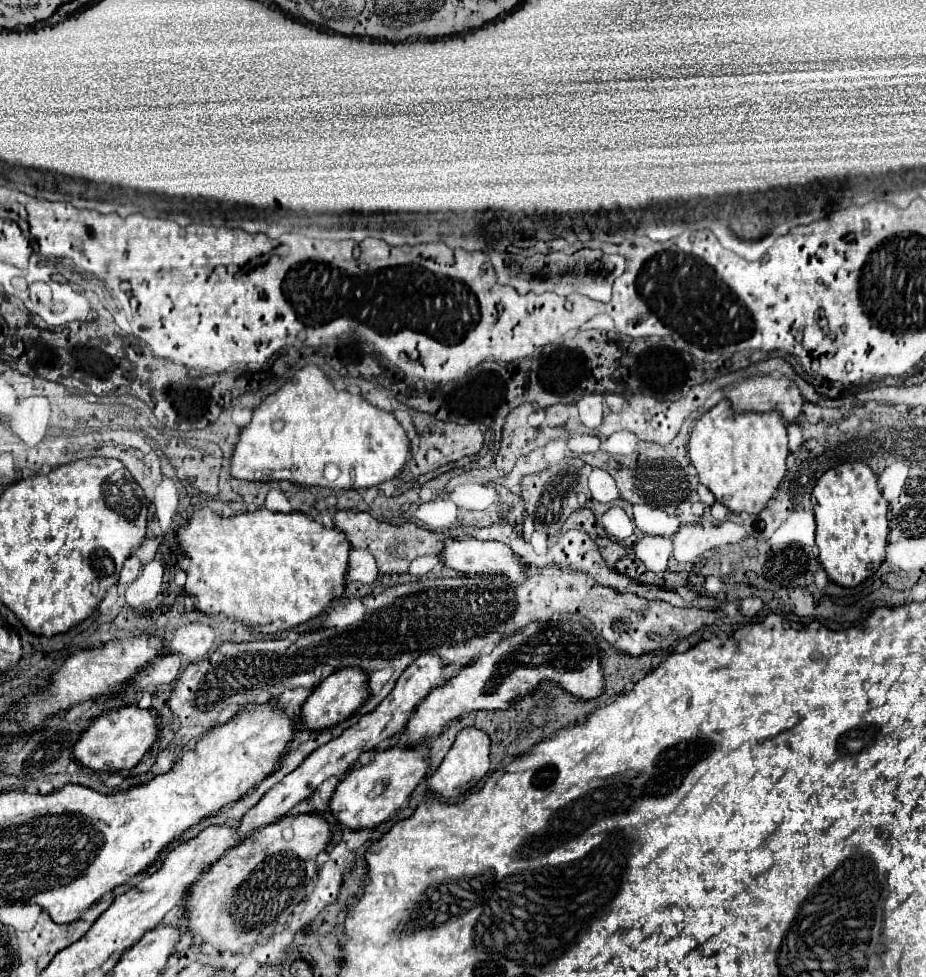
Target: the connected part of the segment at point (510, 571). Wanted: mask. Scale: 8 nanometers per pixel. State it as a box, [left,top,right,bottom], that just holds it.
[439,538,525,582]

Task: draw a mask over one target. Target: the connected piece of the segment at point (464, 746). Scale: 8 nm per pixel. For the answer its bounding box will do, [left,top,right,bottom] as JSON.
[429,726,491,798]

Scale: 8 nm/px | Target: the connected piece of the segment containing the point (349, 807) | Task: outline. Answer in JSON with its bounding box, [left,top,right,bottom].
[331,746,429,828]

